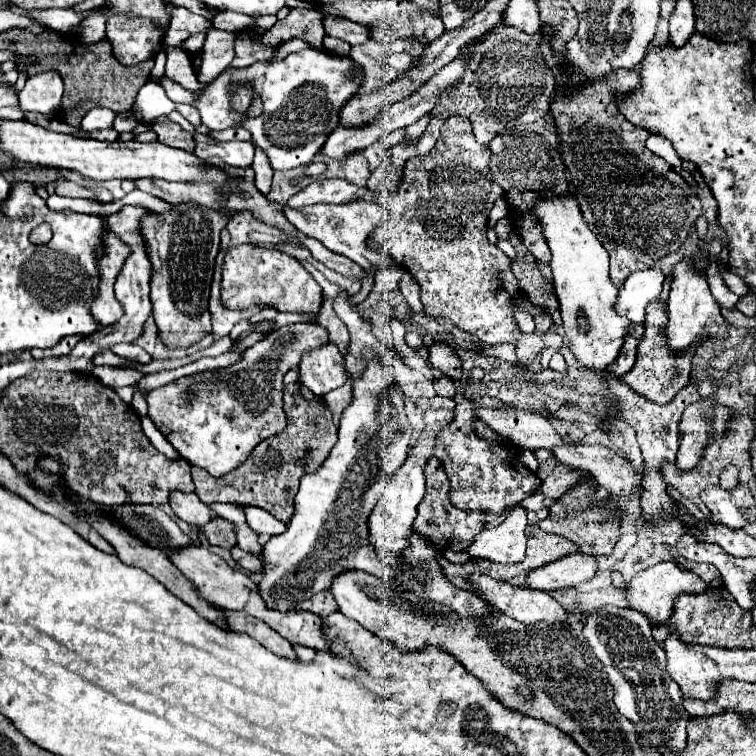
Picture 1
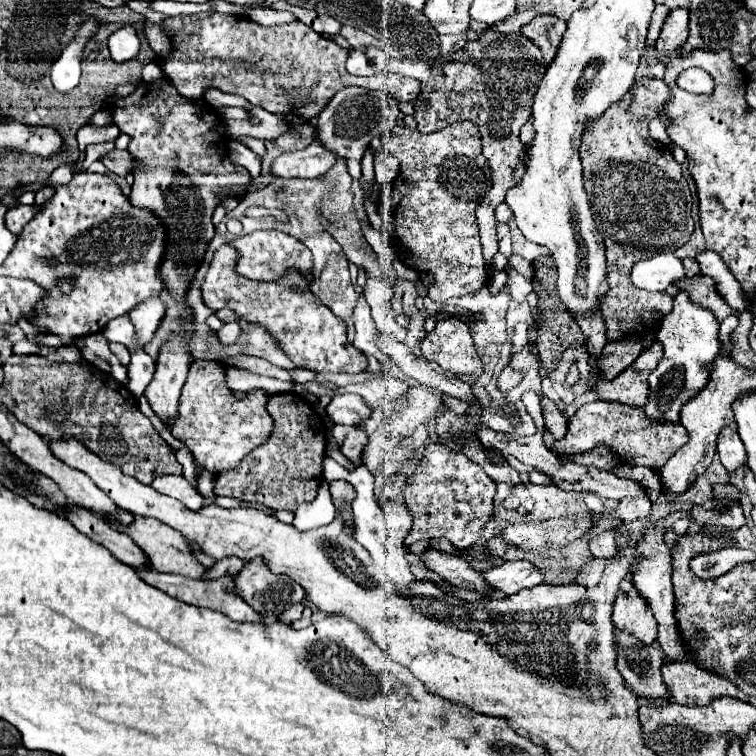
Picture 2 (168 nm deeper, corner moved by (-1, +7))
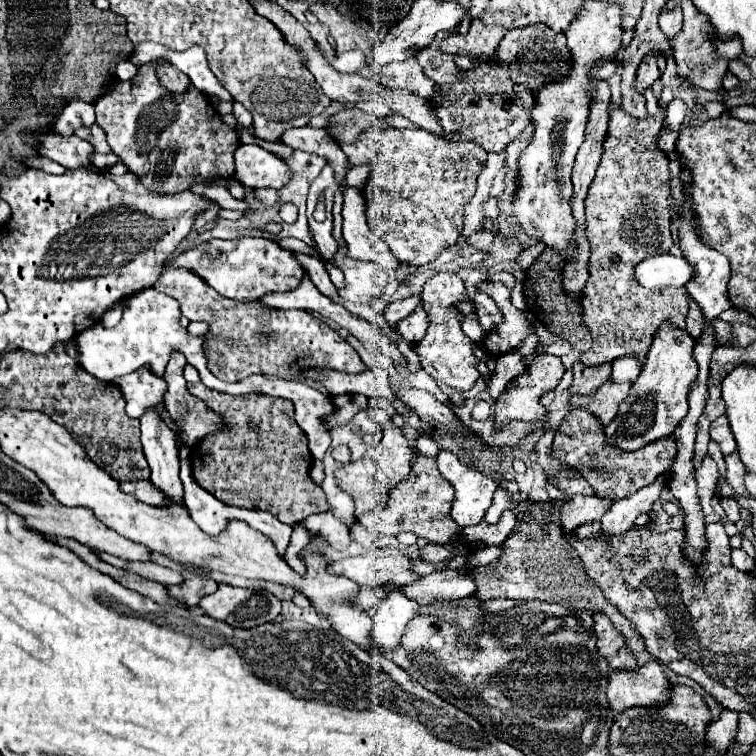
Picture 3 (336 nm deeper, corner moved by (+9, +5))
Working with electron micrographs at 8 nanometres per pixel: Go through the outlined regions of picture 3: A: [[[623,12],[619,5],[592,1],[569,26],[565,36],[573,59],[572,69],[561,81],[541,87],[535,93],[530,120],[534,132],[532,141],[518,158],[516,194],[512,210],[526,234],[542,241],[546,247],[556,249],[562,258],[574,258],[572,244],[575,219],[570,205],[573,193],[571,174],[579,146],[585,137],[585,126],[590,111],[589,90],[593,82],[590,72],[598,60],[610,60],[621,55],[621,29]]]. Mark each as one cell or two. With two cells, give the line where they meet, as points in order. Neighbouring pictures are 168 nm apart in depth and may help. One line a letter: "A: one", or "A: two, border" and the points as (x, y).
A: one

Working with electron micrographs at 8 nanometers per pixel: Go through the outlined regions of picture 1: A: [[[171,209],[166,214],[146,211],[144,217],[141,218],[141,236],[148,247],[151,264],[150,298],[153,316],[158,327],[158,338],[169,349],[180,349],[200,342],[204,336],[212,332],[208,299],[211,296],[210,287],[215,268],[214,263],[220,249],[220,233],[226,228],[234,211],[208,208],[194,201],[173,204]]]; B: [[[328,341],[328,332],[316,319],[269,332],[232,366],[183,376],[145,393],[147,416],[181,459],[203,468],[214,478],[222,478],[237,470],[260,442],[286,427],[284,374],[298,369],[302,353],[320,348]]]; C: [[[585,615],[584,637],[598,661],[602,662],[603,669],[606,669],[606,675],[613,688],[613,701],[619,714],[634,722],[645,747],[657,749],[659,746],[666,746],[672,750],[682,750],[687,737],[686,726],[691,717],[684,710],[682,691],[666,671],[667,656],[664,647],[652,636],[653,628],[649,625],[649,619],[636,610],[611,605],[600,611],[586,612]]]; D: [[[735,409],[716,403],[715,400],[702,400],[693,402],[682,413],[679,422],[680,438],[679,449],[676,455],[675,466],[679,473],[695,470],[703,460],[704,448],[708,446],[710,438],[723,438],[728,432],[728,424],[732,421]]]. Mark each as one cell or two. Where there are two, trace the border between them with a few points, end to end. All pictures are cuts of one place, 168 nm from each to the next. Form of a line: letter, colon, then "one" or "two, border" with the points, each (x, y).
A: one
B: one
C: one
D: one

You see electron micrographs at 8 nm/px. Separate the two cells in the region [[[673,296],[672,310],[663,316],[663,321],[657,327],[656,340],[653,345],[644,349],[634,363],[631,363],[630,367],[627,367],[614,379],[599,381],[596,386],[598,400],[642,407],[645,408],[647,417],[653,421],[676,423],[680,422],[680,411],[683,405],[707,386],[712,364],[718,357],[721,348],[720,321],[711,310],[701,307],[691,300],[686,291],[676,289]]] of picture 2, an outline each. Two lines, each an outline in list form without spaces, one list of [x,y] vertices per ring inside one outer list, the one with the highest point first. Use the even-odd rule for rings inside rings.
[[[686,291],[673,293],[672,310],[663,316],[656,330],[656,340],[663,345],[663,357],[649,375],[649,397],[645,414],[653,421],[680,422],[680,411],[687,401],[702,391],[710,379],[710,372],[721,348],[720,321],[715,314],[701,307]]]
[[[655,340],[617,377],[597,383],[597,398],[645,408],[649,397],[649,375],[657,367],[664,354],[663,345]]]

